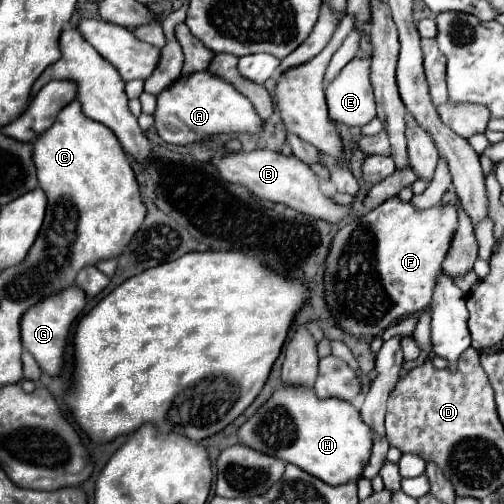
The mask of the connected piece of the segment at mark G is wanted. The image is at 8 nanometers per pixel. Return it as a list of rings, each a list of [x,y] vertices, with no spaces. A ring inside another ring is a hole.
[[[76,285],[62,289],[54,295],[44,297],[42,301],[38,301],[34,307],[30,307],[22,319],[20,319],[20,339],[22,339],[22,347],[26,351],[32,353],[32,357],[36,359],[36,363],[40,365],[42,371],[46,371],[48,375],[58,375],[62,369],[62,349],[66,345],[66,337],[70,331],[70,325],[74,323],[74,319],[82,313],[86,305],[86,295],[84,291],[80,291]]]

